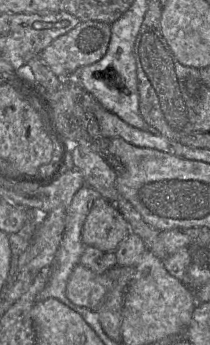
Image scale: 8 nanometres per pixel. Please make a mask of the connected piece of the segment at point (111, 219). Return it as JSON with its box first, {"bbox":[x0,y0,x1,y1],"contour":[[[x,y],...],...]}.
{"bbox":[81,197,129,252],"contour":[[[99,197],[92,203],[81,239],[84,246],[115,252],[129,232],[129,225],[118,209],[107,199]]]}

